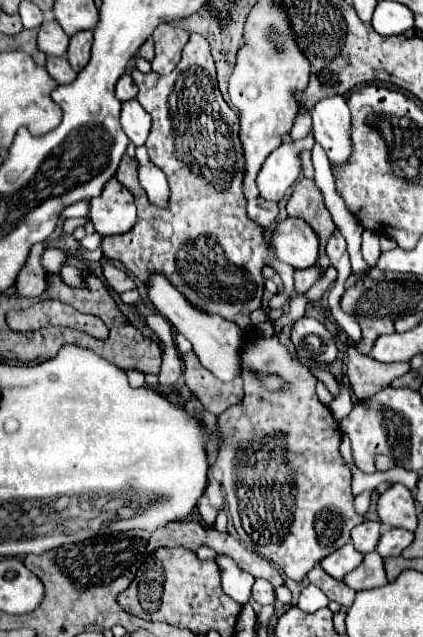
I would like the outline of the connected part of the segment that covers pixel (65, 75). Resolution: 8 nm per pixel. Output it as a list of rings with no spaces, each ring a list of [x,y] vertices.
[[[47,57],[47,65],[45,65],[47,73],[59,83],[59,85],[65,85],[65,83],[71,83],[77,73],[71,69],[67,57]]]

